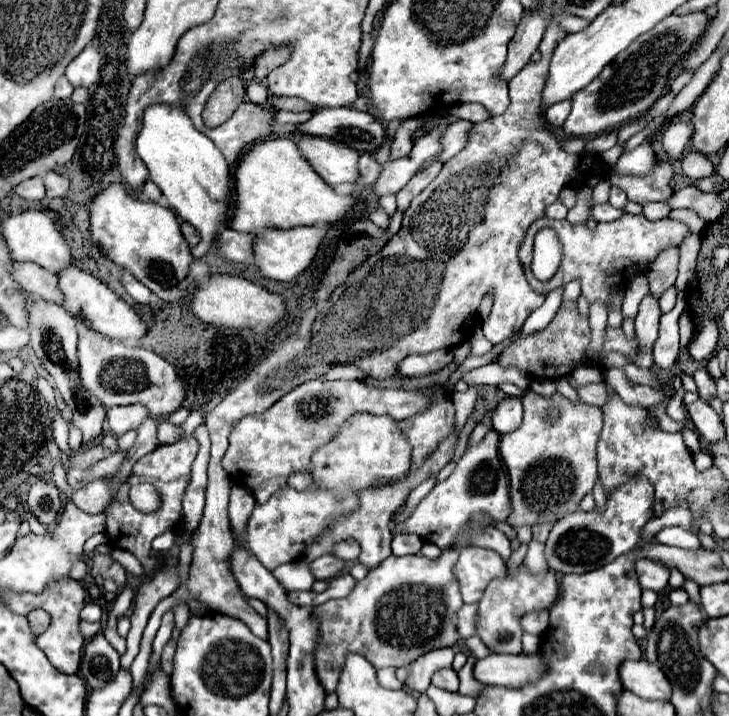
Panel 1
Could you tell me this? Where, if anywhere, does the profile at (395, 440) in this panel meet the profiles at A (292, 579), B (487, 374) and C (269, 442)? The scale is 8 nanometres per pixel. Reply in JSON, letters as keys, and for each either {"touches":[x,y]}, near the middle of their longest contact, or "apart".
{"A":{"touches":[286,563]},"B":"apart","C":{"touches":[344,426]}}

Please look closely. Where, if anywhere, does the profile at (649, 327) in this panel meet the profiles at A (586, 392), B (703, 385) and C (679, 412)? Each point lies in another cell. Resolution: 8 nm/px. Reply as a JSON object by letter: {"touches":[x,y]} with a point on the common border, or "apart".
{"A":"apart","B":"apart","C":"apart"}

